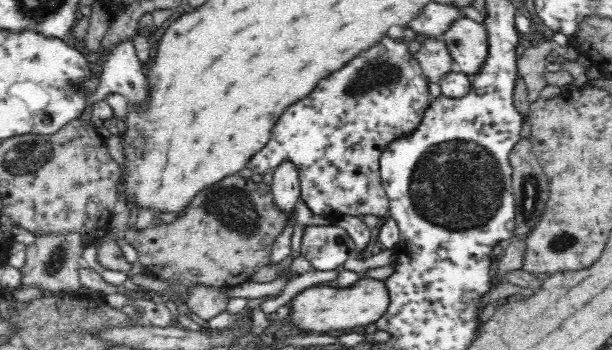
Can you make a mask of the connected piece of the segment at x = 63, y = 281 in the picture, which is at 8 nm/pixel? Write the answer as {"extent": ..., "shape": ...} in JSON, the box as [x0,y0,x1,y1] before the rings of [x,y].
{"extent":[19,233,83,294],"shape":[[[45,233],[37,235],[34,243],[26,248],[24,265],[19,268],[23,274],[22,285],[19,287],[39,287],[48,294],[60,294],[62,291],[71,292],[83,287],[80,282],[80,268],[83,265],[83,243],[81,233]]]}

